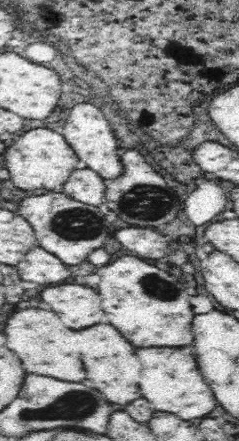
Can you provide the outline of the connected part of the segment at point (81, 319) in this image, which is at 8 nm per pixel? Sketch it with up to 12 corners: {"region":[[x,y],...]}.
{"region":[[84,285],[40,293],[68,329],[106,321],[100,297]]}

